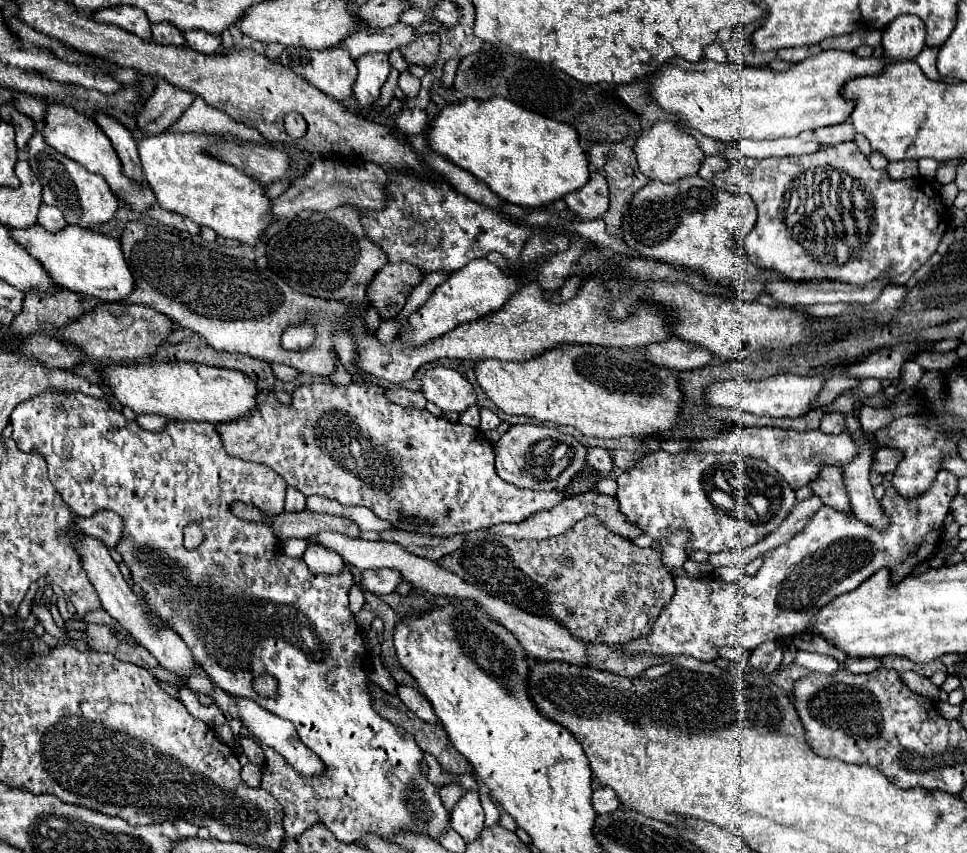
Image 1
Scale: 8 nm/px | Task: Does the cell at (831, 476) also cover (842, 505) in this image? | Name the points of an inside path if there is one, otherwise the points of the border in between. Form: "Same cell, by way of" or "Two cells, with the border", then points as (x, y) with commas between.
Same cell, by way of (837, 491)

